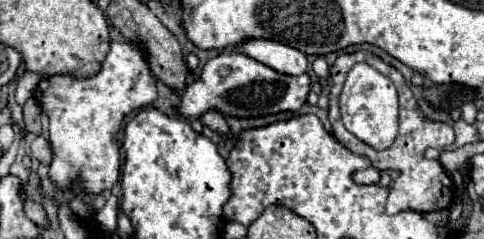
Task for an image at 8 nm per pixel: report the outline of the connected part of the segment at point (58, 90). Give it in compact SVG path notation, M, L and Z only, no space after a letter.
M112 42L96 76L86 80L74 80L70 76L42 78L34 98L50 120L48 130L54 160L48 178L54 180L60 190L70 190L72 182L76 182L84 192L100 194L110 190L120 176L118 130L122 120L136 108L150 106L156 100L156 86L146 54L130 42Z

